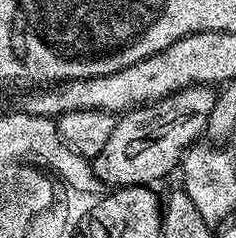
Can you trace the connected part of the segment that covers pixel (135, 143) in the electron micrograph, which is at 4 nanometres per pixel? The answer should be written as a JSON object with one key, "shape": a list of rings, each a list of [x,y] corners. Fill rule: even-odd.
{"shape":[[[211,86],[183,88],[179,92],[173,93],[172,96],[153,100],[150,104],[144,104],[142,108],[132,108],[130,111],[122,113],[116,119],[113,132],[109,134],[109,142],[105,142],[101,154],[97,154],[90,161],[97,179],[104,186],[110,186],[112,189],[132,188],[138,184],[154,185],[156,183],[154,180],[169,175],[174,168],[176,171],[180,167],[187,149],[206,133],[209,110],[213,110],[216,95],[216,89]]]}

